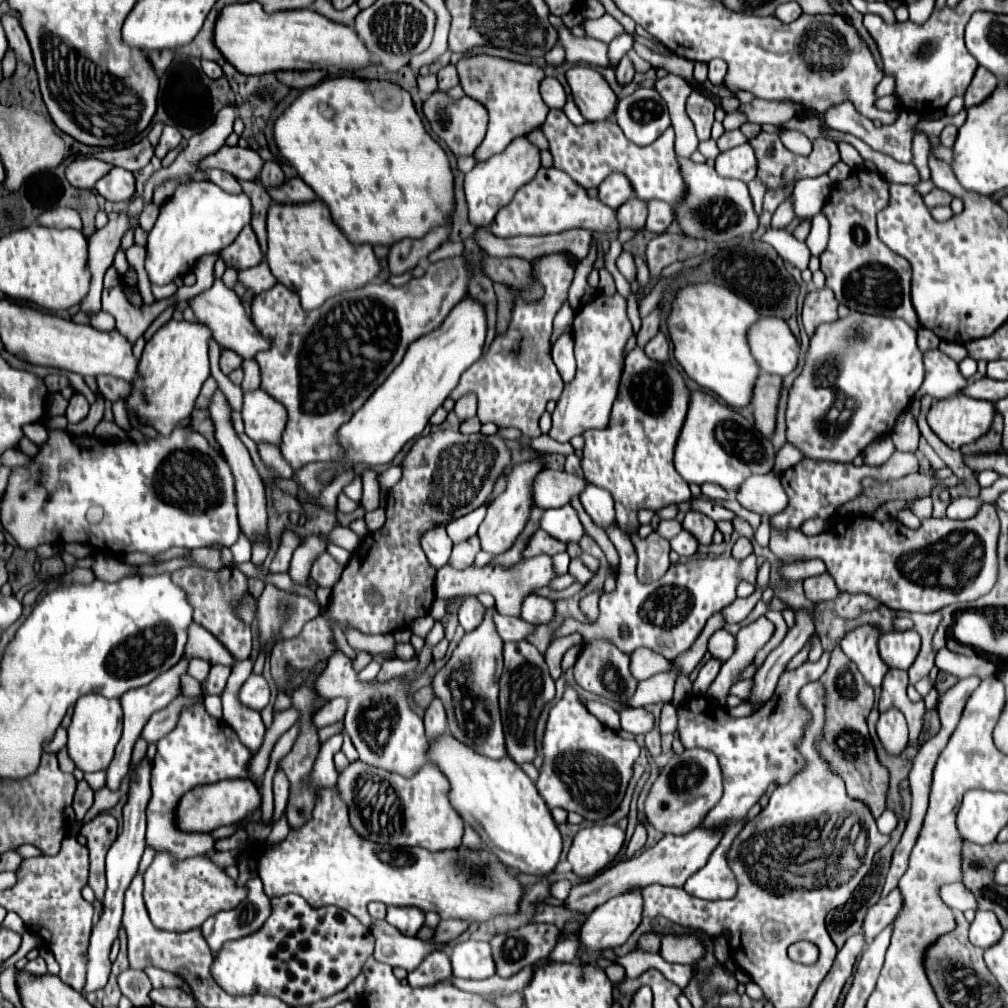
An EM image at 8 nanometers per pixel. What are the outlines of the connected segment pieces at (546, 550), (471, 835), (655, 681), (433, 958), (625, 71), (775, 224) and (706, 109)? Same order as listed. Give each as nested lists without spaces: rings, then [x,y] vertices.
[[[537,530],[537,532],[531,536],[531,540],[529,540],[523,556],[525,556],[525,558],[533,558],[533,556],[539,556],[539,554],[553,556],[553,554],[559,554],[559,552],[565,552],[565,550],[567,550],[567,544],[565,544],[565,542],[555,540],[553,536],[545,534],[545,530]]]
[[[465,826],[465,836],[463,836],[463,846],[469,846],[471,850],[483,850],[481,838],[475,830],[471,830],[469,826]]]
[[[675,672],[655,674],[643,682],[639,682],[639,688],[633,698],[627,700],[629,706],[647,706],[653,702],[671,702],[673,700],[673,686],[675,686]]]
[[[445,952],[429,954],[417,970],[407,974],[407,982],[413,988],[433,986],[445,978],[451,978],[451,962],[449,962],[449,956]]]
[[[623,56],[621,62],[619,62],[617,68],[615,68],[615,74],[617,74],[617,82],[619,82],[619,86],[627,86],[627,84],[633,80],[635,68],[633,68],[633,64]]]
[[[791,196],[775,210],[771,218],[771,228],[785,228],[793,220],[793,206],[791,206]]]
[[[691,92],[687,98],[687,116],[695,124],[697,138],[707,140],[711,138],[711,126],[715,122],[715,104],[709,98],[703,98],[699,92]]]

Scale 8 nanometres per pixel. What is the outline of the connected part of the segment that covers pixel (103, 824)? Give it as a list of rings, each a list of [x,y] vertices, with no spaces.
[[[99,814],[95,820],[81,828],[81,834],[87,838],[91,868],[89,868],[89,886],[95,892],[95,898],[103,904],[105,894],[105,854],[117,838],[117,820],[111,814]]]

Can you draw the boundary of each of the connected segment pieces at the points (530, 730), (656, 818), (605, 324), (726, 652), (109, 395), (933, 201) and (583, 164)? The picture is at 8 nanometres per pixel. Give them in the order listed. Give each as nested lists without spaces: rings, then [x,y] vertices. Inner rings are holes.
[[[527,640],[505,642],[505,672],[501,674],[499,686],[501,686],[499,702],[501,702],[507,754],[517,764],[533,762],[537,756],[537,748],[535,748],[537,718],[539,718],[543,706],[555,698],[555,682],[549,676],[549,668],[545,664],[543,654]]]
[[[701,748],[685,750],[681,756],[673,756],[671,762],[661,770],[645,800],[645,816],[649,824],[663,834],[687,834],[703,822],[707,812],[719,802],[721,794],[723,780],[717,756]]]
[[[621,294],[599,298],[583,306],[579,314],[575,314],[575,360],[577,360],[577,376],[571,384],[565,386],[561,398],[557,400],[553,412],[553,426],[549,436],[557,442],[569,442],[573,436],[583,434],[591,428],[605,428],[609,422],[611,406],[617,396],[617,386],[623,370],[623,348],[633,336],[631,322],[627,320],[627,302]]]
[[[721,628],[721,630],[717,630],[709,638],[707,650],[711,652],[711,656],[721,658],[721,660],[727,660],[733,654],[733,650],[735,650],[735,636],[729,634],[725,628]]]
[[[101,374],[101,378],[97,378],[97,386],[103,392],[103,396],[111,402],[115,402],[117,398],[127,398],[131,392],[131,384],[121,380],[121,378],[109,378],[105,374]]]
[[[933,188],[933,190],[925,196],[927,208],[941,206],[941,204],[951,204],[951,200],[953,200],[953,196],[951,196],[947,190],[941,190],[941,188]]]
[[[549,110],[545,124],[541,126],[549,140],[549,150],[553,154],[553,166],[567,172],[577,184],[585,188],[597,188],[609,174],[625,174],[641,200],[663,200],[669,204],[681,202],[685,198],[685,180],[677,170],[677,154],[673,150],[673,128],[669,126],[653,144],[637,146],[625,138],[615,120],[605,122],[585,122],[585,126],[575,126],[563,110]]]

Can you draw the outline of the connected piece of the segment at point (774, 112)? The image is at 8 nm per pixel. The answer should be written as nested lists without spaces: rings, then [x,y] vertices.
[[[755,98],[751,104],[741,104],[739,110],[745,112],[749,122],[757,124],[769,122],[781,126],[787,120],[791,120],[795,114],[799,114],[803,106],[793,106],[793,102],[765,102],[763,98]]]

